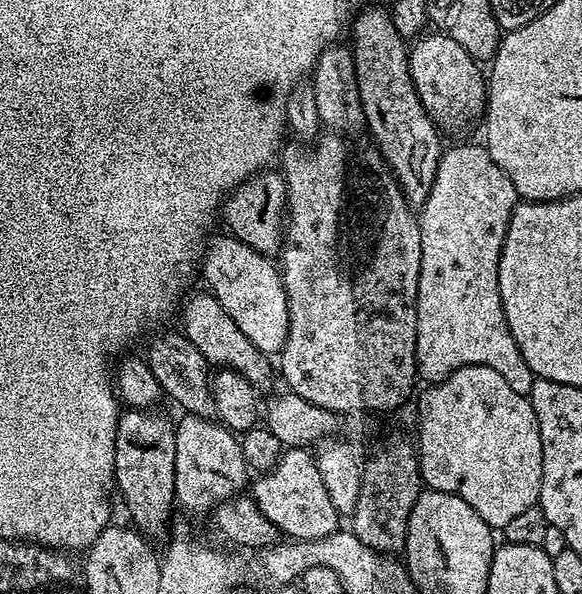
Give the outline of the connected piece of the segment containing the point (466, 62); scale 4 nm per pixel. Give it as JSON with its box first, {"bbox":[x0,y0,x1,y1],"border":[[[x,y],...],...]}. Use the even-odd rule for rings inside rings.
{"bbox":[408,33,487,132],"border":[[[440,33],[422,34],[412,40],[408,48],[409,72],[413,78],[415,89],[419,93],[419,101],[425,106],[425,111],[431,116],[442,132],[461,131],[468,123],[473,123],[485,114],[485,101],[487,98],[487,79],[480,71],[478,60],[469,56],[467,49],[459,45],[459,41],[451,41],[451,37]]]}

